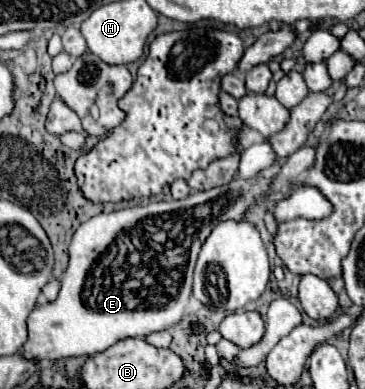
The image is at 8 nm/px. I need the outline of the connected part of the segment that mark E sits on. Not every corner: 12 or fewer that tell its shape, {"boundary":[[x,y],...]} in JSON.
{"boundary":[[229,185],[81,223],[25,357],[95,355],[183,319],[217,223],[267,191]]}

